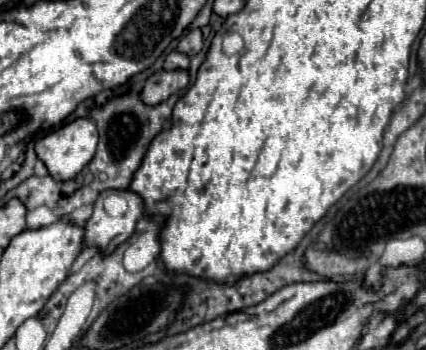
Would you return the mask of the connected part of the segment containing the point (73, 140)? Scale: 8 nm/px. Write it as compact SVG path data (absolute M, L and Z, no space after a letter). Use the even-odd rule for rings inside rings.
M75 119L59 129L55 129L53 133L45 135L43 139L39 139L35 143L35 151L37 151L37 157L47 165L47 171L53 179L59 179L59 181L69 181L73 179L95 155L95 149L97 149L97 127L91 119Z

